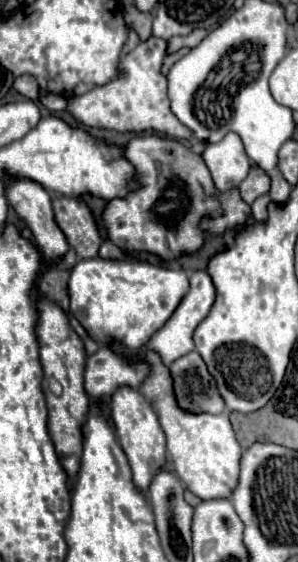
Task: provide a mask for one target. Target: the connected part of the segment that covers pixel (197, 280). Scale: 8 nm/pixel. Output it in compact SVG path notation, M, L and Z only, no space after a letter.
M195 271L195 273L191 275L189 295L185 295L185 299L181 301L181 307L177 307L177 311L171 315L169 323L165 323L165 327L161 327L161 331L157 331L157 335L153 335L153 339L151 339L141 351L145 351L145 349L157 351L157 353L165 359L167 365L171 365L171 363L177 361L179 357L191 353L191 351L195 349L191 335L193 335L195 327L209 315L213 303L215 303L215 285L213 285L213 281L211 281L211 275L209 275L207 271Z

